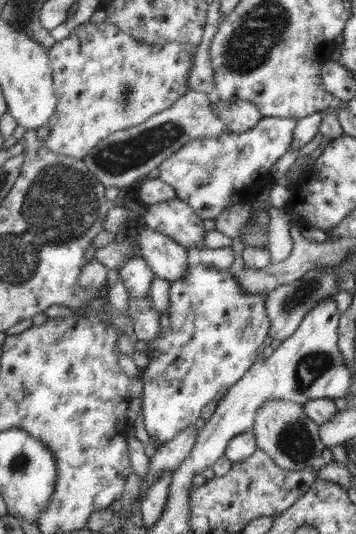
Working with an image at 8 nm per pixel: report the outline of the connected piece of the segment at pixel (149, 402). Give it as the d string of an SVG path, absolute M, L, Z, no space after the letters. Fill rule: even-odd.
M189 265L185 273L177 278L175 281L168 282L168 308L158 314L159 329L157 335L149 343L149 362L147 366L139 374L142 383L142 397L141 397L141 417L143 418L143 425L145 432L149 439L153 441L151 445L154 449L167 441L174 440L181 431L189 426L193 426L196 420L200 417L200 412L209 402L217 402L227 392L227 388L233 385L246 371L247 368L260 356L260 348L269 340L268 329L269 320L265 311L265 295L248 294L241 289L241 286L236 282L236 279L229 273L229 270L217 271L216 269L207 267L206 265Z

